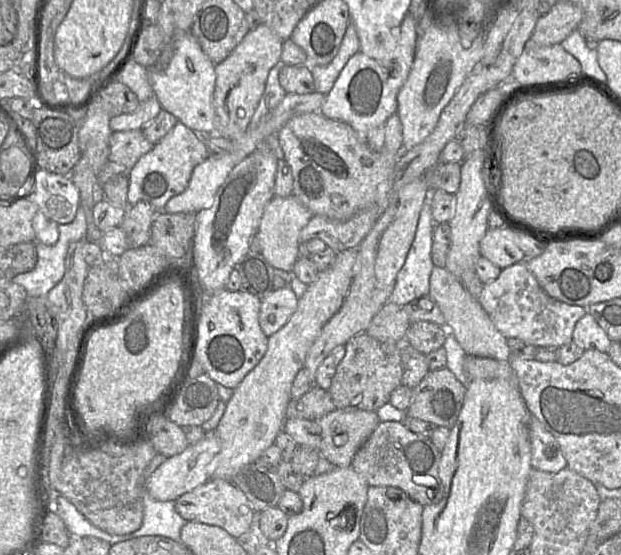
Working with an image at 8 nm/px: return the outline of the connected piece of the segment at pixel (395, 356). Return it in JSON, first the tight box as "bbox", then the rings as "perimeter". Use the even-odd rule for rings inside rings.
{"bbox":[327,332,403,412],"perimeter":[[[363,332],[348,340],[345,348],[345,355],[337,366],[327,391],[336,409],[356,408],[377,412],[389,402],[392,392],[403,385],[401,344],[380,341]]]}

